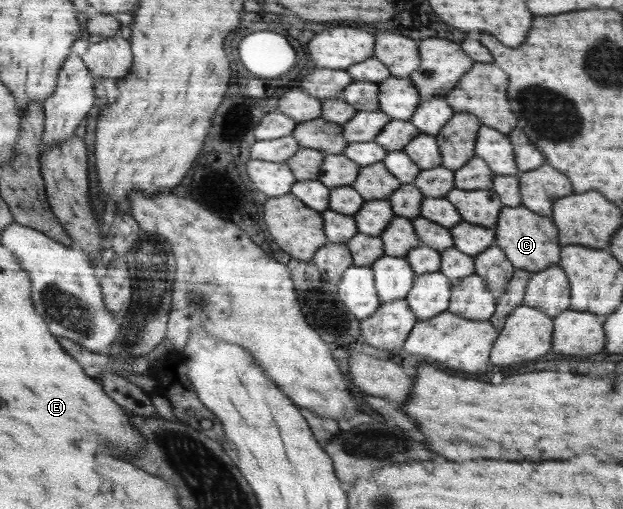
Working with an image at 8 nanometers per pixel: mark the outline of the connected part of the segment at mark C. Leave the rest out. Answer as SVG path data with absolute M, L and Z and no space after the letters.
M505 206L502 209L498 218L498 226L495 231L497 232L497 240L495 244L502 247L506 253L506 257L510 259L517 269L523 269L531 273L536 273L543 269L551 268L551 265L559 264L559 244L557 244L557 232L555 236L547 234L547 228L555 228L553 222L545 216L539 216L535 212L531 212L529 208L519 208Z

